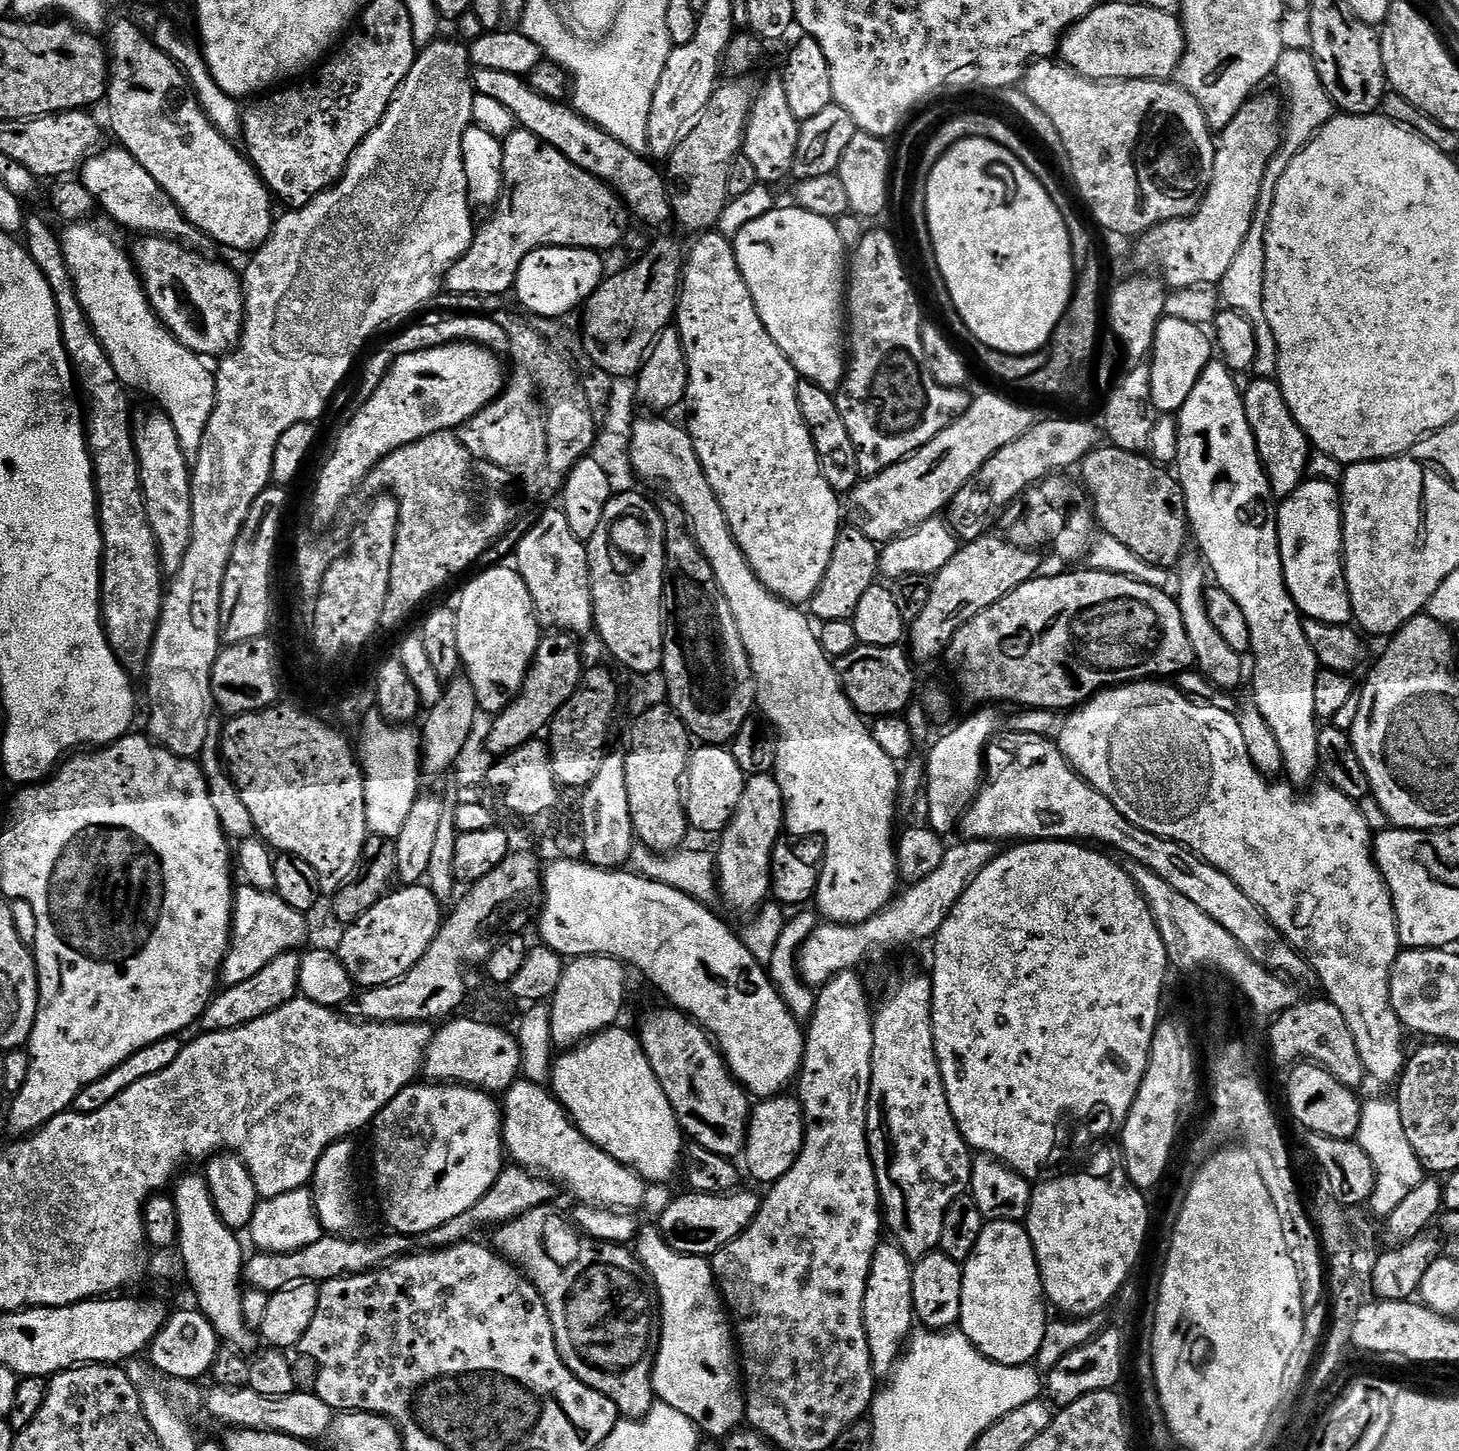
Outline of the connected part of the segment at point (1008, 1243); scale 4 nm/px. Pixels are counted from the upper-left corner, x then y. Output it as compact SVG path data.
M990 1220L985 1223L982 1234L978 1234L978 1246L970 1254L968 1260L963 1261L964 1277L962 1278L962 1306L960 1307L960 1319L958 1321L959 1331L963 1332L964 1337L972 1343L986 1358L990 1358L999 1364L1005 1364L1011 1368L1017 1368L1019 1364L1031 1365L1037 1359L1039 1347L1042 1344L1043 1335L1050 1326L1048 1320L1049 1309L1046 1307L1046 1297L1044 1287L1040 1281L1040 1267L1034 1254L1034 1246L1028 1237L1027 1227L1023 1223L1014 1220Z

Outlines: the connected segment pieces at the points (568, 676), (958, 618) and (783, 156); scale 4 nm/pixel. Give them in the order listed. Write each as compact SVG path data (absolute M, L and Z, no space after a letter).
M556 630L551 634L553 636L545 635L541 639L520 693L510 706L506 706L506 710L495 713L493 720L496 721L488 732L488 748L493 752L493 757L505 756L518 746L537 739L551 725L556 711L581 687L580 648L576 645L579 643L563 630Z
M985 534L976 541L957 547L954 558L950 558L950 562L946 562L946 566L931 577L927 603L922 607L922 614L911 621L911 659L919 662L932 660L935 656L943 657L956 631L970 622L970 618L982 614L982 610L994 606L994 602L1006 598L1006 594L1018 590L1018 586L1036 579L1041 571L1039 555L1039 551L1020 547L1003 535Z
M776 77L768 81L755 95L748 124L744 127L744 146L742 155L754 166L761 185L776 186L779 180L792 176L794 154L798 150L801 121L790 114L790 102L787 101L783 81Z

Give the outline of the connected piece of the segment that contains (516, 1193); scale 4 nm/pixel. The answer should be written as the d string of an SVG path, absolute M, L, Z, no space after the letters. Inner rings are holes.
M515 1166L505 1167L494 1182L494 1186L490 1186L490 1190L486 1190L486 1194L482 1194L482 1198L478 1198L478 1202L474 1202L470 1210L466 1210L466 1214L458 1214L458 1218L450 1218L450 1222L442 1222L442 1226L419 1237L419 1247L424 1250L435 1250L471 1241L475 1237L472 1235L482 1231L483 1228L495 1229L499 1225L508 1224L514 1218L530 1210L551 1205L556 1192L558 1193L557 1185L547 1178L541 1178Z

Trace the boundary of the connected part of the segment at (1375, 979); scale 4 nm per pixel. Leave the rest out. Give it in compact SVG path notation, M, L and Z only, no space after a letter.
M1155 679L1138 680L1134 684L1118 684L1115 688L1106 688L1103 692L1096 693L1071 714L1065 715L1068 717L1065 718L1060 733L1055 733L1054 736L1061 754L1068 759L1068 765L1086 783L1094 786L1094 790L1098 790L1106 798L1110 798L1110 802L1114 802L1114 806L1118 806L1118 810L1127 820L1134 822L1134 826L1155 836L1173 840L1176 844L1183 844L1201 860L1222 870L1222 874L1226 874L1230 882L1234 882L1234 886L1238 886L1238 890L1242 890L1242 894L1246 894L1246 898L1250 898L1250 902L1254 902L1254 906L1262 910L1264 917L1296 947L1297 952L1312 967L1315 979L1318 984L1320 980L1321 986L1324 987L1323 995L1331 1000L1334 1006L1338 1006L1338 1010L1342 1010L1342 1018L1346 1018L1346 1026L1350 1026L1350 1034L1354 1034L1354 1042L1358 1046L1365 1073L1371 1079L1373 1076L1380 1084L1395 1085L1404 1073L1406 1063L1406 1029L1392 1008L1390 978L1394 962L1402 951L1402 945L1392 896L1388 892L1379 866L1376 865L1376 858L1372 855L1374 828L1368 825L1368 820L1360 809L1363 807L1357 801L1346 798L1346 794L1342 794L1327 782L1317 783L1311 791L1300 794L1300 797L1296 797L1297 789L1287 782L1269 782L1254 766L1254 762L1250 762L1250 754L1246 754L1246 742L1242 739L1242 726L1233 713L1231 716L1226 709L1215 708L1212 704L1195 704L1190 697L1183 696L1178 689L1171 688L1168 684L1171 683L1157 682Z

